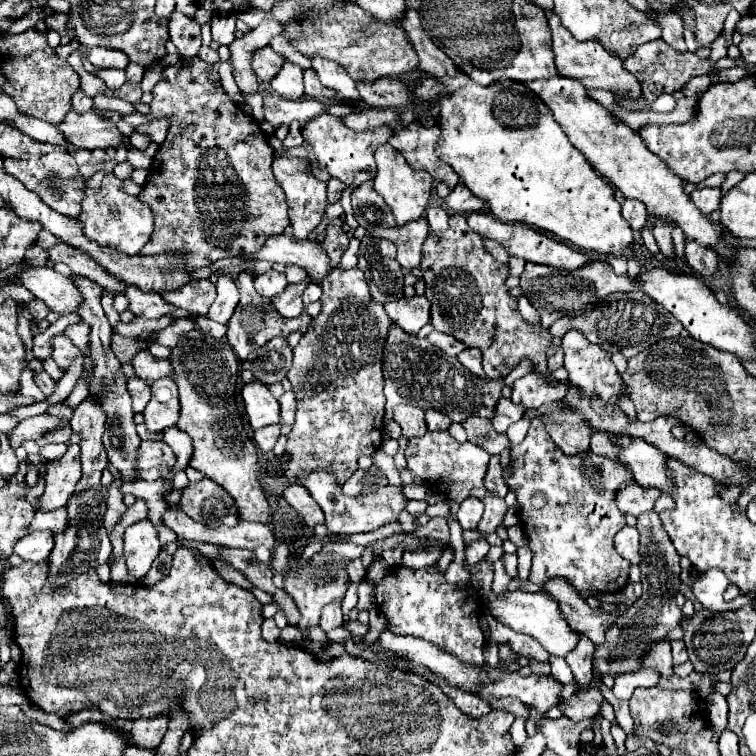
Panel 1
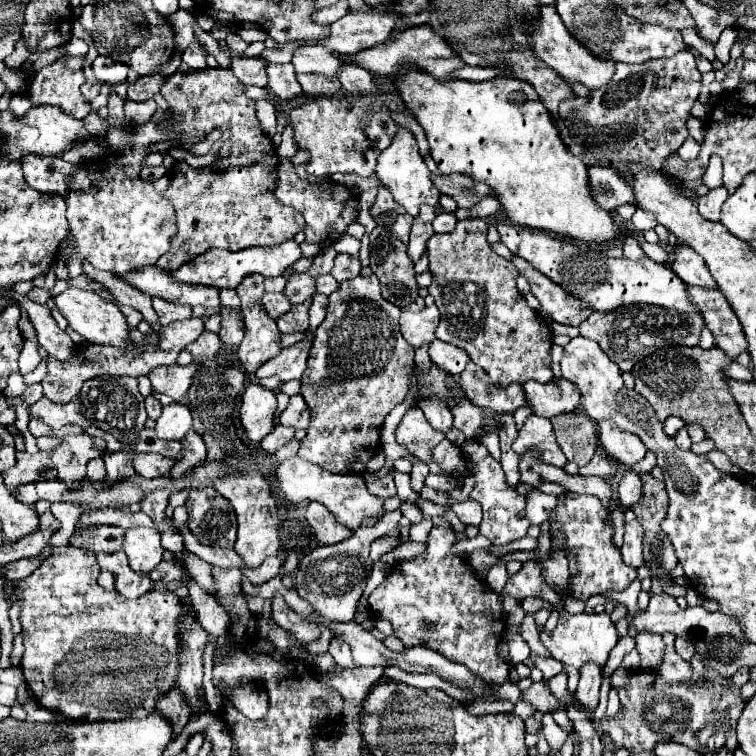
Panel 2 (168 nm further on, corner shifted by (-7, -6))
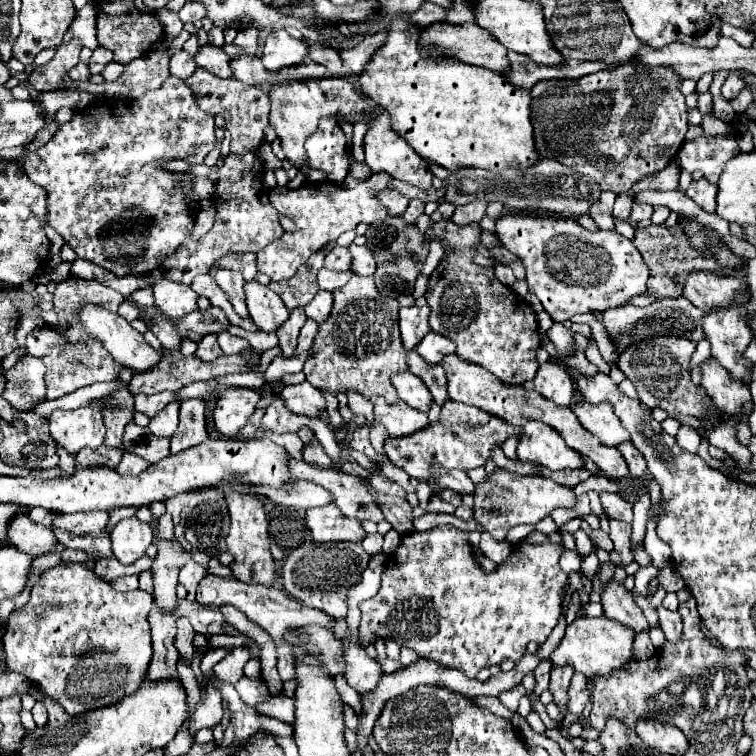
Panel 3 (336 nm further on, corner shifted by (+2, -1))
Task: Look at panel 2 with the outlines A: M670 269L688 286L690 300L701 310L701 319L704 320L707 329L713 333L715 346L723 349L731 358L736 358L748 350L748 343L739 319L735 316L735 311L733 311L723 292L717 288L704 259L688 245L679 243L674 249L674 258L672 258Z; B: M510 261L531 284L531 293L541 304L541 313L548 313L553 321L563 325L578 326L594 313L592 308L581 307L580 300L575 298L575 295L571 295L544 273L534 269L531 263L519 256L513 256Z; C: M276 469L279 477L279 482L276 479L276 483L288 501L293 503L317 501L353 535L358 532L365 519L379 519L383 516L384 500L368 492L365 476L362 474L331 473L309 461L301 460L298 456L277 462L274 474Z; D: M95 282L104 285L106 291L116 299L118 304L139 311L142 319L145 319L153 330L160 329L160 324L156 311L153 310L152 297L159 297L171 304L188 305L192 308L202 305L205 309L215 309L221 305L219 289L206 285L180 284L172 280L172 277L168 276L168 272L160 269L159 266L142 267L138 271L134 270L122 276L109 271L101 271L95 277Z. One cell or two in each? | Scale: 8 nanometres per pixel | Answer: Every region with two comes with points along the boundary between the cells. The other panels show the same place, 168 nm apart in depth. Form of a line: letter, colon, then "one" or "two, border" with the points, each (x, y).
A: two, border (688, 286), (702, 285), (715, 286)
B: one
C: one
D: two, border (121, 277), (133, 283), (151, 298)

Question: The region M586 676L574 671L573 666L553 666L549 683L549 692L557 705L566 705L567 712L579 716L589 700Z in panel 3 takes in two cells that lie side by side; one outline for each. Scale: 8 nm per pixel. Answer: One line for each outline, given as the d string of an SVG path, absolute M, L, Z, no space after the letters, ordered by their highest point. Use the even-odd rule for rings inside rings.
M553 666L549 683L549 692L554 696L553 702L557 705L567 705L567 688L575 671L573 666Z
M575 672L571 678L570 685L567 688L567 712L572 712L579 716L584 711L584 707L589 700L589 693L586 676Z

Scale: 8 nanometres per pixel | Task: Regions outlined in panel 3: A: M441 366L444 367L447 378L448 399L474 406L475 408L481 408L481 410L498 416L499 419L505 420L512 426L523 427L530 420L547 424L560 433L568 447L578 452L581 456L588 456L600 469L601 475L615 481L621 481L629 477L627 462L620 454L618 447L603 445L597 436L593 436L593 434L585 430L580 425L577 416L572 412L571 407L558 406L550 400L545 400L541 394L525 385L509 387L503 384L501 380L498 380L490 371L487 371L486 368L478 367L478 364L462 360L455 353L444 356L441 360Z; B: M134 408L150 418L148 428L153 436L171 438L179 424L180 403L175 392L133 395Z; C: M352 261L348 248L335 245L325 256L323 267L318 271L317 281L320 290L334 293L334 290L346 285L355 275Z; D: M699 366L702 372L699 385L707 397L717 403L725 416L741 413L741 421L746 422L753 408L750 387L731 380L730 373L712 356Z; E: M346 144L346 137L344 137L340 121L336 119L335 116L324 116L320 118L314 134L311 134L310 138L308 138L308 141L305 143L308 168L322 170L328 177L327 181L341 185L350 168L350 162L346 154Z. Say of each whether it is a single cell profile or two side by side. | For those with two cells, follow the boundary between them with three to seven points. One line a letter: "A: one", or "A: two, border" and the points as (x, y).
A: one
B: two, border (177, 401), (174, 400), (167, 403), (150, 419)
C: two, border (351, 265), (343, 270), (331, 270), (323, 267)
D: one
E: one

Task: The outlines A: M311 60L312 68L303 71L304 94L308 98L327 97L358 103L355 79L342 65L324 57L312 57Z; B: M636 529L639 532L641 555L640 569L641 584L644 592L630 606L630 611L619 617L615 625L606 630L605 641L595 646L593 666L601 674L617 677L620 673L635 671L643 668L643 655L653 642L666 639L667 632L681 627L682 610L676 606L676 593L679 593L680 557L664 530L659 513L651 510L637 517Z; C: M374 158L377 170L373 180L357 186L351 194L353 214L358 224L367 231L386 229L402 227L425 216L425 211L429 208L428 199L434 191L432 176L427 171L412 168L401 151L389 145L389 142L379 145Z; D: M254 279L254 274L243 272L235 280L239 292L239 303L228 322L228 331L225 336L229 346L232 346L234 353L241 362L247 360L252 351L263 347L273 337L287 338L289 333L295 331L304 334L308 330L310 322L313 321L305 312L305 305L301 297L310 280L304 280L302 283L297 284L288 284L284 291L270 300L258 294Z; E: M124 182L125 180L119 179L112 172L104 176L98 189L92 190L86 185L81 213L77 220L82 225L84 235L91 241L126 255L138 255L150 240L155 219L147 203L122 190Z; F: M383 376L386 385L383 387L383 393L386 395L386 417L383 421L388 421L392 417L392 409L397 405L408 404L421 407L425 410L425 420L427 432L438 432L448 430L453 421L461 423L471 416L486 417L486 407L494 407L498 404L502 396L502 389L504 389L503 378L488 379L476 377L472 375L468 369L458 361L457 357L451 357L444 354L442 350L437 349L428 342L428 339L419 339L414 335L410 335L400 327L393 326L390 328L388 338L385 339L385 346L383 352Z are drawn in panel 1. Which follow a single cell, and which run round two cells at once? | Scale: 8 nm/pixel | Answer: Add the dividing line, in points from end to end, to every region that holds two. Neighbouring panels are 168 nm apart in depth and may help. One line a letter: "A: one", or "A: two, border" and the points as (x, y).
A: two, border (310, 68), (325, 86), (334, 91), (336, 97)
B: one
C: two, border (373, 180), (373, 188), (391, 210), (395, 226)
D: two, border (271, 300), (271, 304), (285, 318), (292, 318), (304, 312)
E: one
F: two, border (425, 410), (427, 408), (435, 408), (445, 413), (452, 421)

